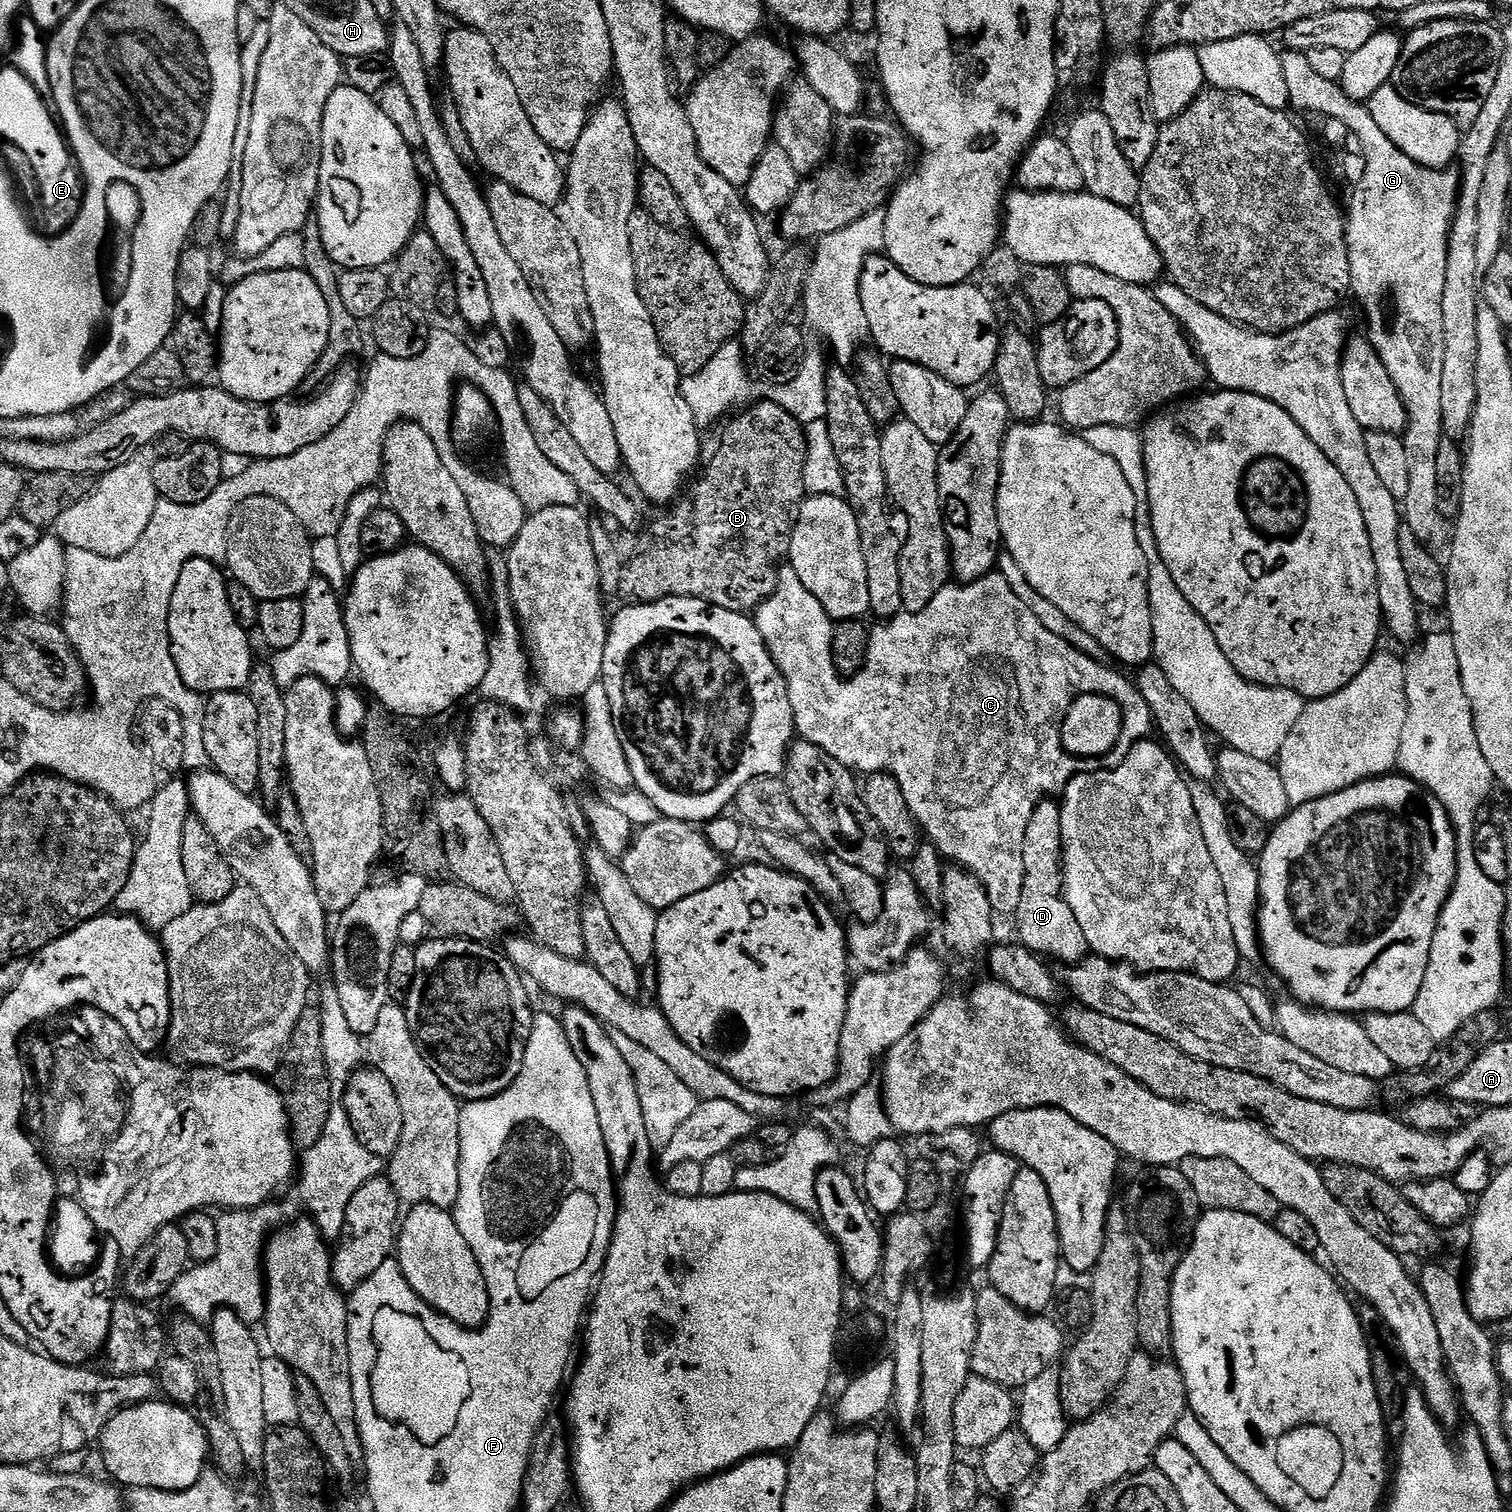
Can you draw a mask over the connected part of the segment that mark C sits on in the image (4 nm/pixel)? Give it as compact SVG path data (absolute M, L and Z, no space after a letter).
M781 567L774 594L770 594L770 598L763 600L760 607L755 609L754 619L768 652L784 675L795 735L826 750L830 758L838 758L838 762L851 768L853 773L886 772L895 778L898 786L902 786L902 794L906 794L906 806L910 806L912 817L916 819L923 835L935 844L945 861L973 872L980 879L982 886L986 886L993 913L999 915L1001 912L1002 915L1011 917L1018 910L1018 902L1022 902L1022 846L1026 842L1026 826L1030 826L1030 814L1034 814L1037 804L1063 793L1065 786L1084 772L1109 772L1112 768L1117 768L1139 740L1149 739L1154 728L1150 706L1146 706L1146 698L1142 698L1135 683L1129 677L1127 680L1122 673L1107 668L1104 662L1082 654L1082 650L1070 646L1070 642L1058 638L1058 634L1050 634L1050 630L1046 630L1042 622L1038 622L1034 610L1030 610L1030 606L1026 606L1026 602L1022 602L1022 598L1018 598L1014 590L1010 590L1010 582L1006 582L1006 578L1002 578L998 570L990 571L977 580L949 583L948 587L934 594L926 610L902 611L877 623L880 625L873 627L870 632L868 663L851 678L842 679L832 661L834 621L825 616L824 607L820 605L818 598L814 598L814 594L810 594L810 590L802 586L802 578L798 578L792 567Z

